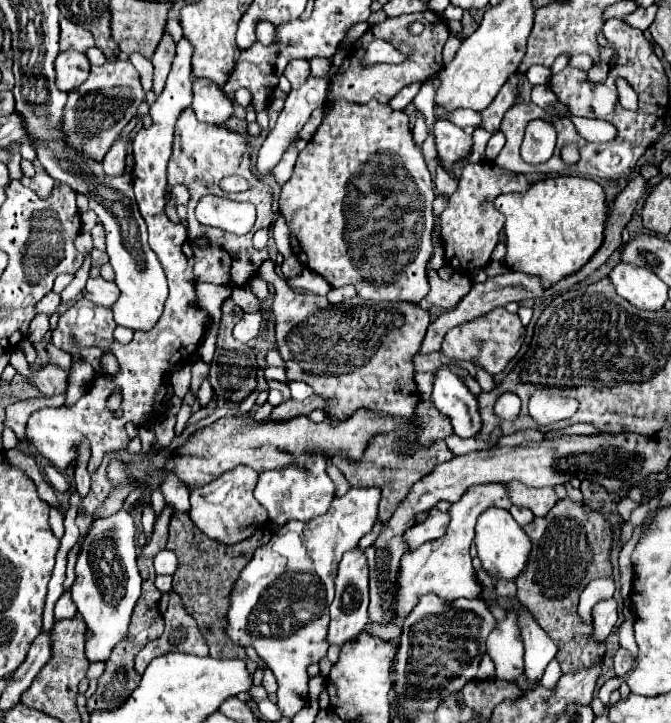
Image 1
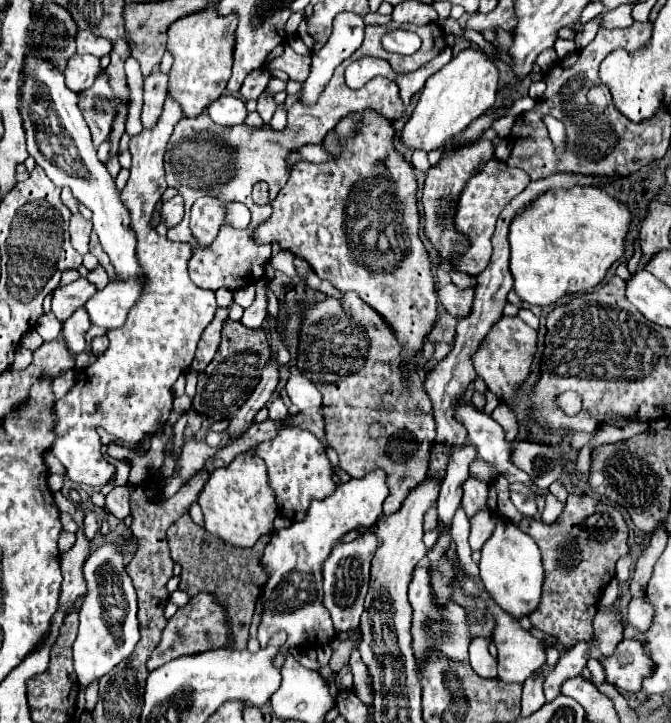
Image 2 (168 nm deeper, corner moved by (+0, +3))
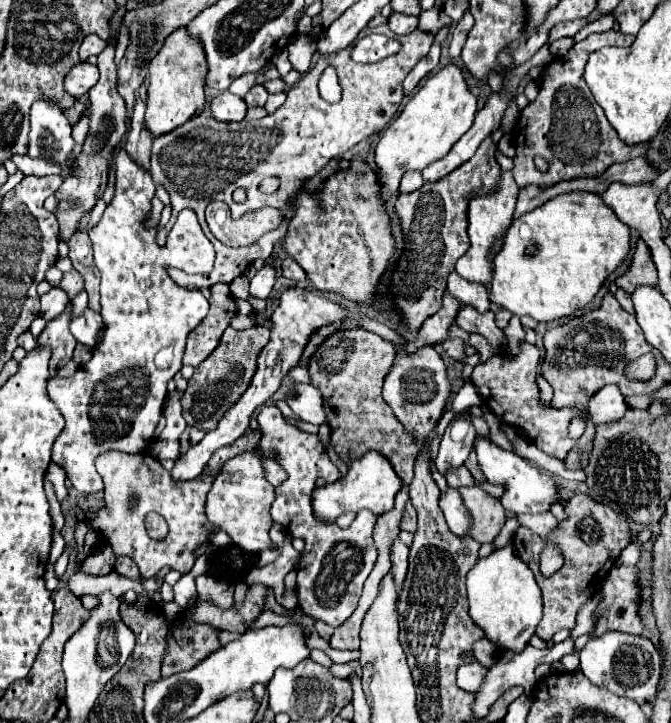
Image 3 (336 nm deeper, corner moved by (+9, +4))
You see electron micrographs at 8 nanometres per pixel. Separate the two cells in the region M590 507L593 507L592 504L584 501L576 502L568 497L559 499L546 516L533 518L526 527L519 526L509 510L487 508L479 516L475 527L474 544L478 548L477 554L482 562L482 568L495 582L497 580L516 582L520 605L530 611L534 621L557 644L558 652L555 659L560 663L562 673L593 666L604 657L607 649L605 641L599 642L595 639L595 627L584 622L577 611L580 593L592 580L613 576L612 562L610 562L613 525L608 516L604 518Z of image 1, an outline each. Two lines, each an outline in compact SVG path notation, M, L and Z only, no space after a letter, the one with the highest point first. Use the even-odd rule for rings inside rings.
M566 497L559 499L550 512L544 517L535 517L530 524L523 527L526 535L531 538L532 549L527 562L526 570L516 581L517 599L520 605L525 606L534 617L534 621L546 632L546 635L557 644L558 652L555 659L561 666L562 673L571 672L579 668L588 668L598 663L606 652L605 641L595 639L595 627L584 622L577 611L579 596L584 588L595 578L610 577L612 562L610 547L612 546L612 524L610 518L592 510L592 504L584 501L574 501Z
M487 508L477 520L474 544L478 548L478 558L482 568L492 576L493 580L507 580L516 582L526 570L532 549L531 538L526 535L523 527L518 525L510 511L501 508Z

